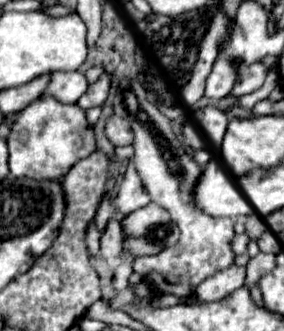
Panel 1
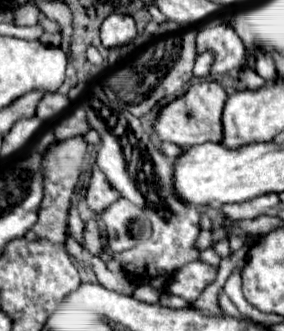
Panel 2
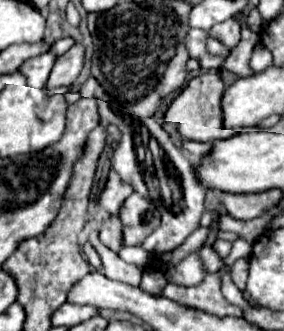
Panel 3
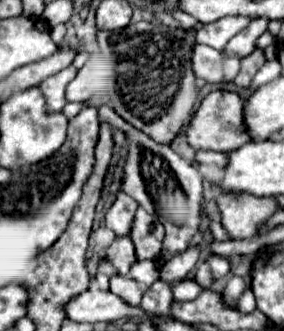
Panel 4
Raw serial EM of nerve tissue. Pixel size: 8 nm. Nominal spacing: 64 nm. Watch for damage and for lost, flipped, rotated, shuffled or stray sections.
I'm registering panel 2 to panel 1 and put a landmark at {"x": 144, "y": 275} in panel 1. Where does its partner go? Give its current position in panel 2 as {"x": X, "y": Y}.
{"x": 119, "y": 270}

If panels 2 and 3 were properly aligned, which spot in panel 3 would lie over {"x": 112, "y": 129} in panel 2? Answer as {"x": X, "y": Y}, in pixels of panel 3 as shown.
{"x": 126, "y": 125}

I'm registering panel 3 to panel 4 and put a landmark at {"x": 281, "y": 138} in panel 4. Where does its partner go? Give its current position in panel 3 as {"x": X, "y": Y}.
{"x": 265, "y": 125}

